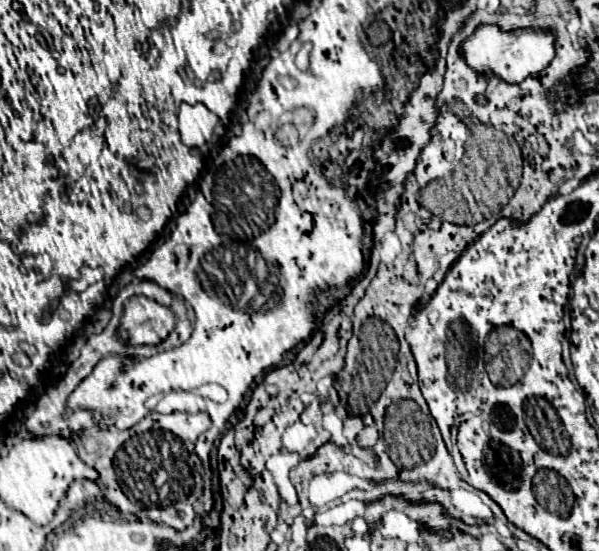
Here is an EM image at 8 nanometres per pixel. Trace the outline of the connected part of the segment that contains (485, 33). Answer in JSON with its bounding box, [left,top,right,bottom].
[461,24,555,84]

